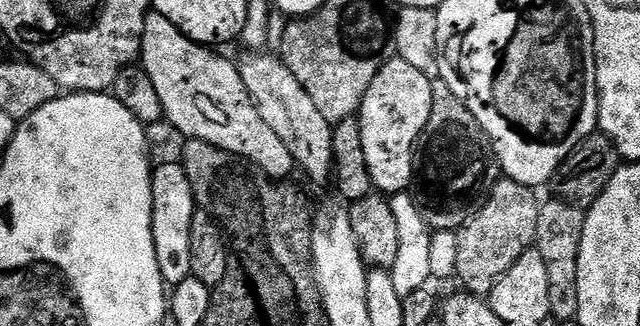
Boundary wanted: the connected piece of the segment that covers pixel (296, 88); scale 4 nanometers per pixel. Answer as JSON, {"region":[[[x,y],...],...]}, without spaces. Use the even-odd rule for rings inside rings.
{"region":[[[249,54],[245,61],[240,61],[243,86],[251,94],[253,104],[259,110],[259,118],[275,130],[275,135],[291,150],[293,163],[301,168],[313,180],[325,180],[334,175],[333,171],[333,125],[319,114],[315,102],[307,95],[307,90],[299,86],[295,74],[276,55]]]}

